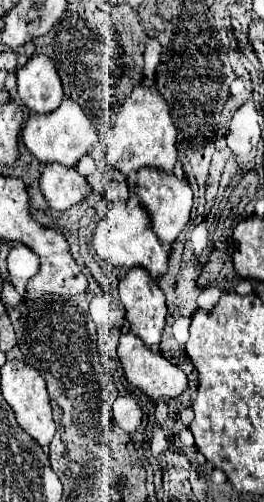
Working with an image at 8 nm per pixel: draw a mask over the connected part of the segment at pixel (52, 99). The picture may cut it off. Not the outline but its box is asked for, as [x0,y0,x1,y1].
[17,55,63,113]

